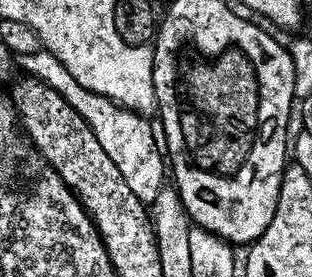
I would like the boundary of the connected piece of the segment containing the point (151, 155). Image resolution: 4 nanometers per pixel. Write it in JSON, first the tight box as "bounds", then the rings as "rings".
{"bounds":[21,51,165,203],"rings":[[[40,51],[33,55],[25,55],[21,58],[21,65],[24,74],[41,79],[46,85],[53,87],[53,91],[60,93],[87,120],[93,135],[97,135],[97,143],[101,143],[101,147],[105,147],[105,155],[109,155],[109,159],[117,163],[121,179],[129,183],[129,191],[133,191],[133,195],[137,195],[139,201],[149,203],[157,199],[157,191],[165,184],[163,178],[165,157],[161,152],[160,142],[159,145],[155,142],[155,133],[150,125],[152,122],[148,118],[135,113],[132,109],[123,109],[107,97],[81,87],[81,83],[77,83],[77,79],[73,79],[73,75],[69,75],[69,71],[65,71],[61,62],[49,52]]]}

